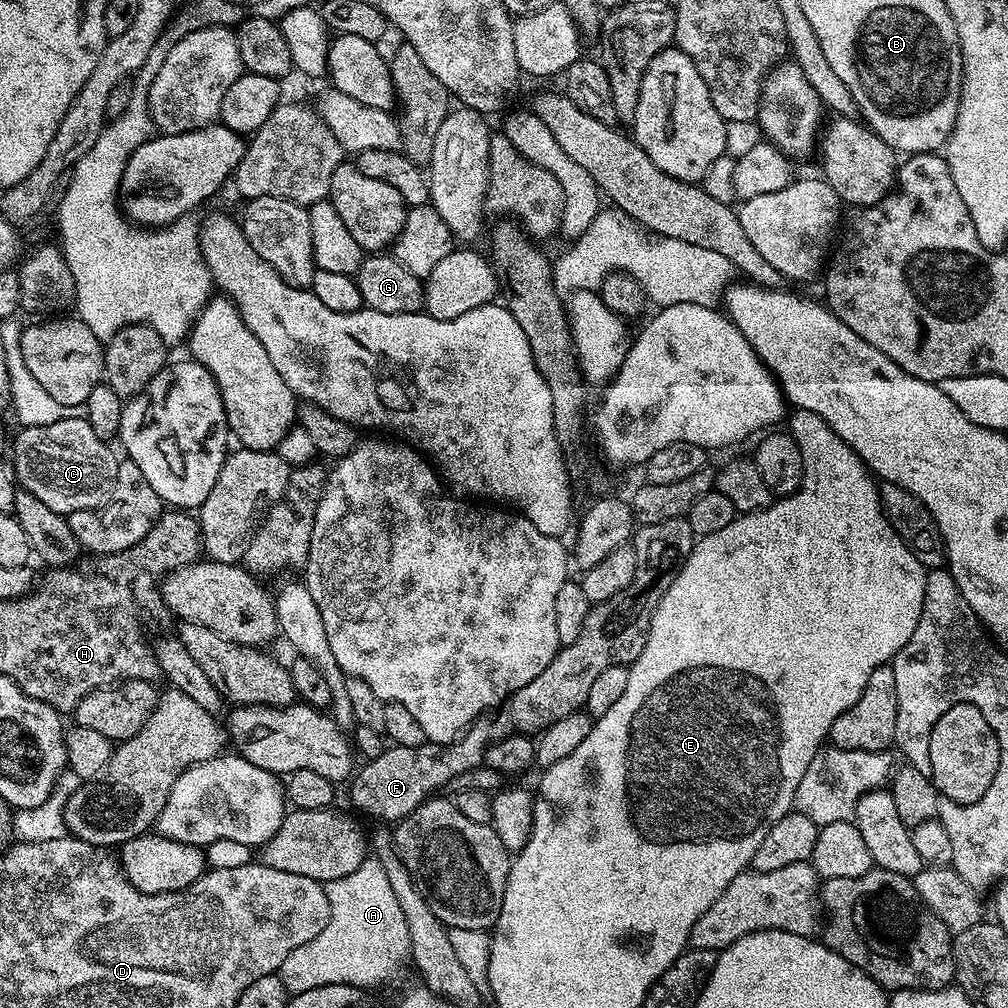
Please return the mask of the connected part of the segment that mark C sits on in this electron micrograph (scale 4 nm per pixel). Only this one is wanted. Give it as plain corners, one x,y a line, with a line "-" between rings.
66,418
50,426
21,427
19,431
16,441
10,444
10,468
15,483
34,494
38,502
46,502
50,510
67,514
98,508
112,495
118,456
108,449
109,441
90,430
87,419

